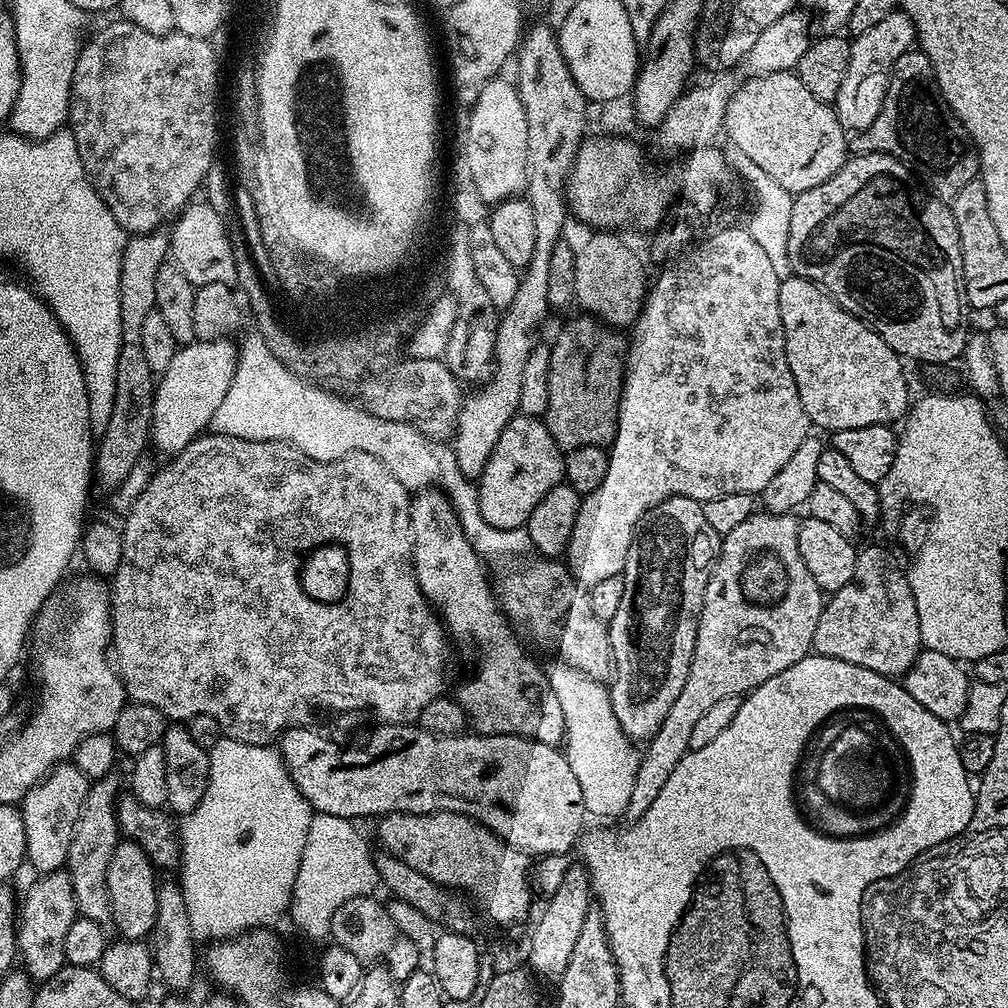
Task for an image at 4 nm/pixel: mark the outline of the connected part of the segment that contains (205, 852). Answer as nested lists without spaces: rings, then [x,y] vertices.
[[[221,738],[210,749],[208,757],[210,758],[210,778],[206,786],[206,794],[202,794],[202,802],[198,802],[198,806],[194,806],[194,810],[187,813],[178,824],[180,837],[180,863],[178,865],[180,877],[178,877],[178,883],[185,896],[193,937],[200,942],[201,940],[204,940],[203,942],[231,940],[233,936],[248,932],[252,928],[266,928],[275,925],[275,920],[283,912],[285,915],[289,911],[292,902],[292,887],[298,878],[298,866],[302,862],[302,850],[306,846],[306,830],[310,830],[310,822],[314,815],[314,809],[308,805],[306,798],[302,798],[298,786],[294,786],[288,768],[284,765],[284,760],[275,747]]]

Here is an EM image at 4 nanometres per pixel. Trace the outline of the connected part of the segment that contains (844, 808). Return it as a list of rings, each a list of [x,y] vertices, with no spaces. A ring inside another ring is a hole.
[[[852,710],[825,723],[811,748],[802,764],[804,781],[801,784],[799,781],[798,792],[803,807],[808,807],[820,819],[819,827],[837,838],[846,838],[846,830],[858,826],[858,814],[864,808],[870,808],[870,796],[874,796],[878,782],[874,768],[876,762],[898,762],[902,768],[902,786],[910,786],[908,758],[903,748],[887,727],[867,710]]]

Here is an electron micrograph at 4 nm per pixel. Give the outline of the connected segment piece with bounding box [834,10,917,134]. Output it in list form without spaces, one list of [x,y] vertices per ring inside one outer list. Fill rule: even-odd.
[[[902,10],[891,12],[886,18],[882,18],[882,22],[878,22],[878,26],[859,33],[852,40],[850,70],[846,70],[846,78],[842,78],[842,87],[834,101],[836,117],[849,133],[866,131],[874,118],[878,118],[878,110],[882,110],[882,102],[886,98],[888,83],[898,58],[902,58],[902,54],[906,54],[916,43],[916,27]]]

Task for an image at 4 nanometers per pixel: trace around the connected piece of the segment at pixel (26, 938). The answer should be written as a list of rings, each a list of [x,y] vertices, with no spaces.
[[[67,871],[45,872],[35,877],[37,880],[22,896],[22,907],[18,912],[16,929],[16,946],[18,960],[22,962],[23,971],[33,981],[43,982],[54,978],[60,968],[65,967],[64,951],[66,950],[66,934],[70,926],[78,918],[74,886],[70,882]]]

